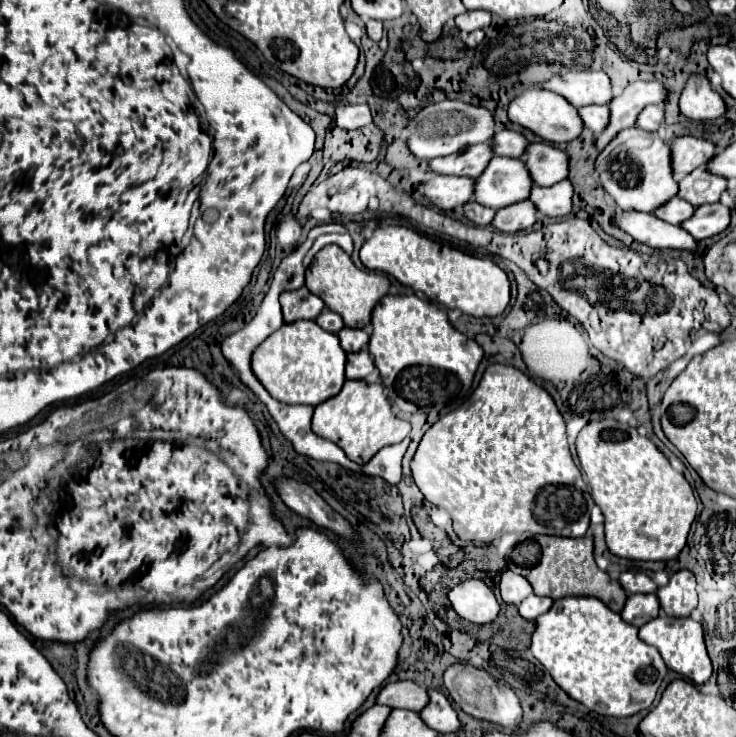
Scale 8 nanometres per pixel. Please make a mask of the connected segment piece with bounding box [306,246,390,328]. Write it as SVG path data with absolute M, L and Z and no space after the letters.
M324 246L306 270L306 288L324 300L324 304L344 318L348 328L366 328L370 324L372 308L388 294L390 280L386 274L366 272L354 266L350 256L340 246Z

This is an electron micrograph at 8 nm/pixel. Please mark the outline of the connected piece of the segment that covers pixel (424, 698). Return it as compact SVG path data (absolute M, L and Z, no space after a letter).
M410 680L392 682L380 690L378 704L420 712L424 706L428 706L428 690L416 682L410 682Z

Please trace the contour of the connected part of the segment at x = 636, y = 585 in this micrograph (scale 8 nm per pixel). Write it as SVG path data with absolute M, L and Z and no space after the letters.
M622 572L620 574L620 584L628 594L636 594L636 592L656 592L656 584L642 572L634 574L634 572Z

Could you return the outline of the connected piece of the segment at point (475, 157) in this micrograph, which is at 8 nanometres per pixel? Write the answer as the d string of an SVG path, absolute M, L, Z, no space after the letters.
M476 144L476 146L470 146L462 154L452 154L452 156L430 160L430 170L438 172L438 174L478 178L482 174L484 166L488 166L492 156L494 156L494 152L492 152L490 144Z

